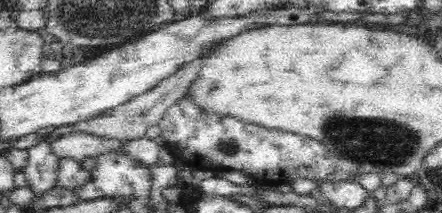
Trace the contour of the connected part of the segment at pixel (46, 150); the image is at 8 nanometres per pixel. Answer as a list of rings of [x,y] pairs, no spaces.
[[[40,140],[38,144],[30,146],[27,153],[28,160],[22,171],[34,195],[45,193],[56,187],[55,176],[60,158],[54,154],[50,144],[46,140]]]

